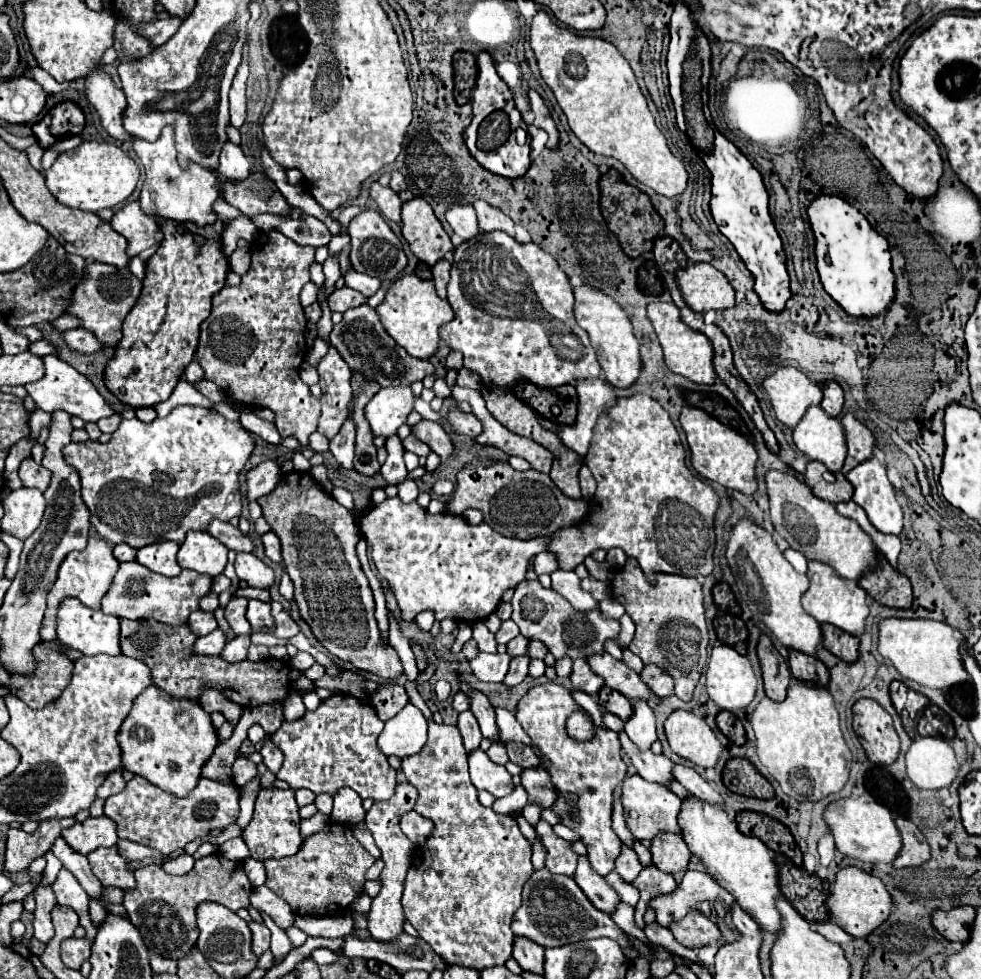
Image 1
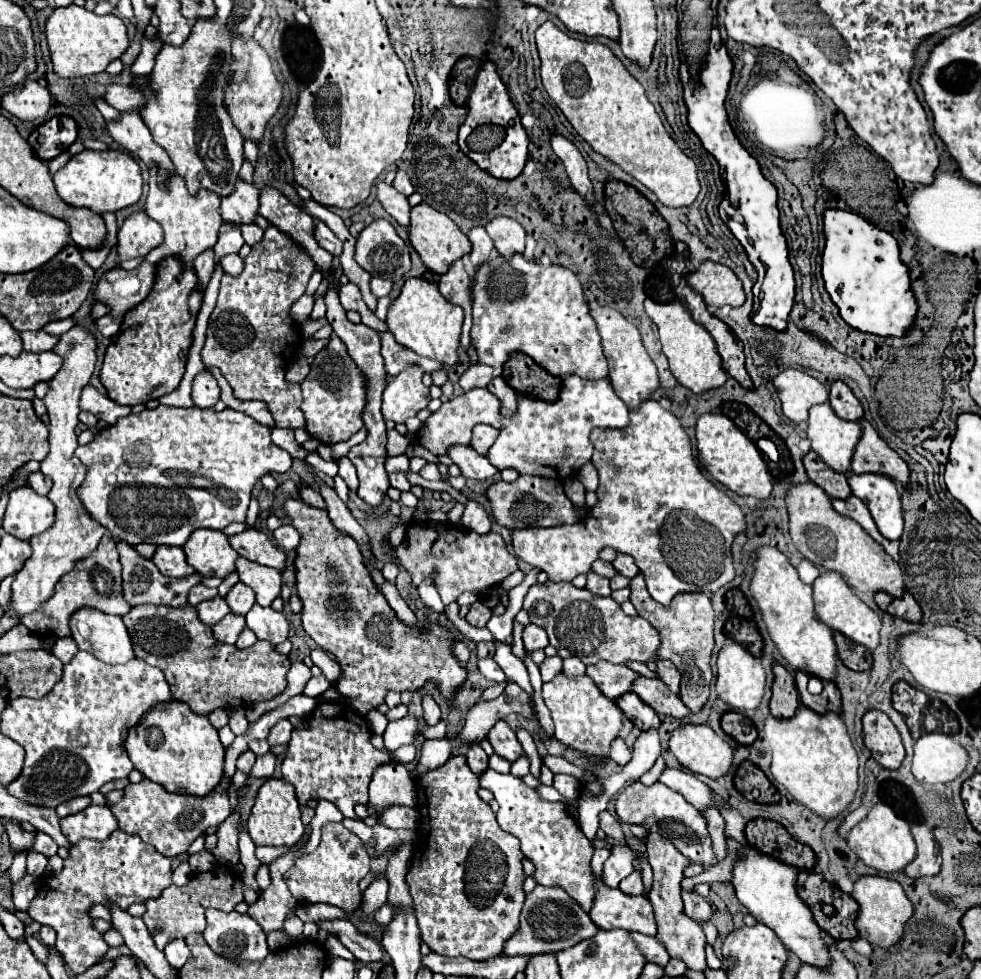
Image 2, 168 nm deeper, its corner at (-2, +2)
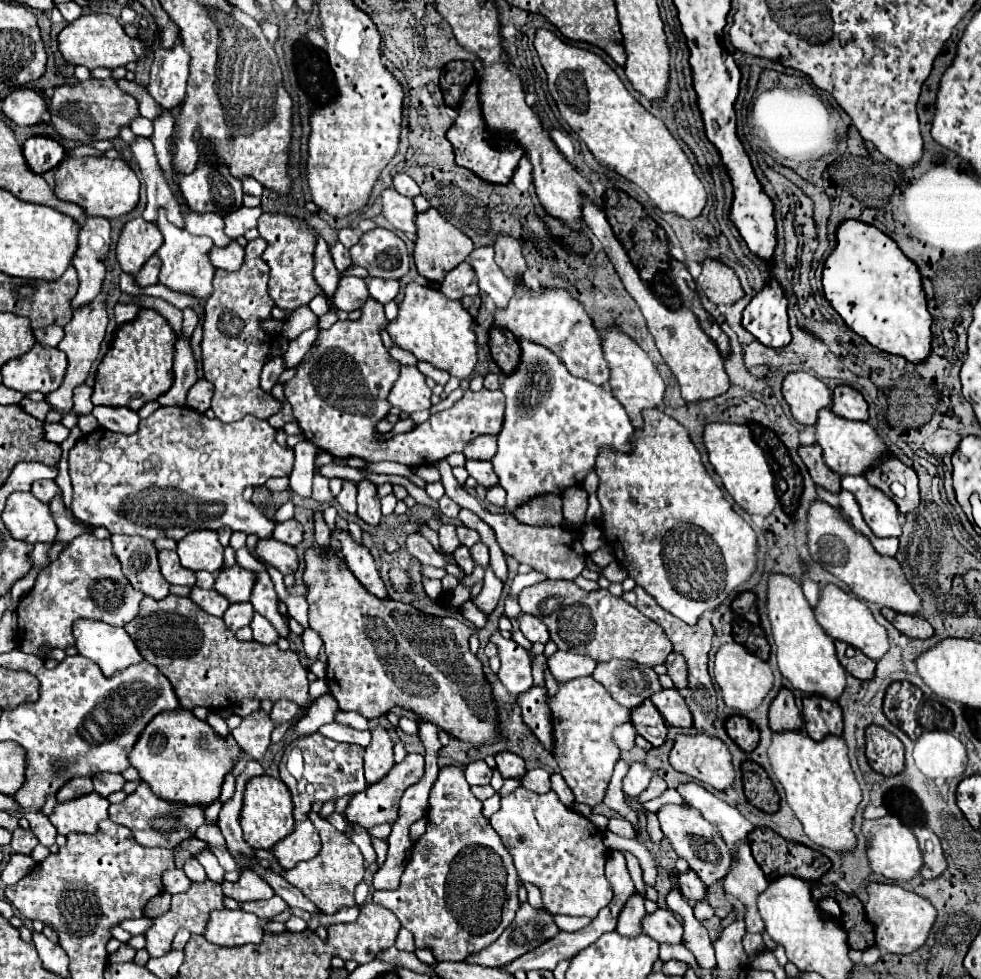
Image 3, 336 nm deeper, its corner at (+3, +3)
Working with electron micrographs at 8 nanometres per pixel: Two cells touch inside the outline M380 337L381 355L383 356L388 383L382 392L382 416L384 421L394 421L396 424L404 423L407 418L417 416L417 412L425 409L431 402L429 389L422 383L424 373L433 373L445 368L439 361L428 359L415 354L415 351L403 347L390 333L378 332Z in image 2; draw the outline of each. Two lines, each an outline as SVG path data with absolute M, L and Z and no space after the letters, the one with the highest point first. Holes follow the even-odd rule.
M389 330L378 332L378 335L380 337L381 355L383 356L388 378L396 377L405 369L414 366L421 367L421 369L424 369L424 373L429 374L445 368L444 365L439 364L439 361L417 355L415 351L411 351L397 343L397 340Z
M414 366L405 369L396 377L388 378L382 392L382 416L384 421L404 423L407 418L417 416L431 402L429 389L422 383L424 369Z

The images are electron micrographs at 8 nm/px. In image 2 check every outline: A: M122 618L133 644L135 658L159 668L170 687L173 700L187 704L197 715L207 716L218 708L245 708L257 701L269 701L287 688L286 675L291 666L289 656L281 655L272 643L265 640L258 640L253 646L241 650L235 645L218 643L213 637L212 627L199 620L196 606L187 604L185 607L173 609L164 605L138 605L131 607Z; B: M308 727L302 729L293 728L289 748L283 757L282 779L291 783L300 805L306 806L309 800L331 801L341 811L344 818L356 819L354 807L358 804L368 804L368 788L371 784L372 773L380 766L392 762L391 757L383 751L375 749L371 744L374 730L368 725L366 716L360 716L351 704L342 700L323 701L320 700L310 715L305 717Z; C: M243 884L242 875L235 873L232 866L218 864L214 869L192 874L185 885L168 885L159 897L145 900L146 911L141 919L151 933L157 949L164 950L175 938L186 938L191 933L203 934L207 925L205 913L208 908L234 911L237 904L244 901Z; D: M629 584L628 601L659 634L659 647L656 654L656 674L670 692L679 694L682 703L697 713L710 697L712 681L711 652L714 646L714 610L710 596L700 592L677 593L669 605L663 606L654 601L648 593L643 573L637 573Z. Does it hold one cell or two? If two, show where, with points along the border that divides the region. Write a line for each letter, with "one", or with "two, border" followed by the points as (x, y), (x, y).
A: one
B: one
C: one
D: two, border (656, 660), (667, 659), (678, 671), (680, 674), (679, 693)

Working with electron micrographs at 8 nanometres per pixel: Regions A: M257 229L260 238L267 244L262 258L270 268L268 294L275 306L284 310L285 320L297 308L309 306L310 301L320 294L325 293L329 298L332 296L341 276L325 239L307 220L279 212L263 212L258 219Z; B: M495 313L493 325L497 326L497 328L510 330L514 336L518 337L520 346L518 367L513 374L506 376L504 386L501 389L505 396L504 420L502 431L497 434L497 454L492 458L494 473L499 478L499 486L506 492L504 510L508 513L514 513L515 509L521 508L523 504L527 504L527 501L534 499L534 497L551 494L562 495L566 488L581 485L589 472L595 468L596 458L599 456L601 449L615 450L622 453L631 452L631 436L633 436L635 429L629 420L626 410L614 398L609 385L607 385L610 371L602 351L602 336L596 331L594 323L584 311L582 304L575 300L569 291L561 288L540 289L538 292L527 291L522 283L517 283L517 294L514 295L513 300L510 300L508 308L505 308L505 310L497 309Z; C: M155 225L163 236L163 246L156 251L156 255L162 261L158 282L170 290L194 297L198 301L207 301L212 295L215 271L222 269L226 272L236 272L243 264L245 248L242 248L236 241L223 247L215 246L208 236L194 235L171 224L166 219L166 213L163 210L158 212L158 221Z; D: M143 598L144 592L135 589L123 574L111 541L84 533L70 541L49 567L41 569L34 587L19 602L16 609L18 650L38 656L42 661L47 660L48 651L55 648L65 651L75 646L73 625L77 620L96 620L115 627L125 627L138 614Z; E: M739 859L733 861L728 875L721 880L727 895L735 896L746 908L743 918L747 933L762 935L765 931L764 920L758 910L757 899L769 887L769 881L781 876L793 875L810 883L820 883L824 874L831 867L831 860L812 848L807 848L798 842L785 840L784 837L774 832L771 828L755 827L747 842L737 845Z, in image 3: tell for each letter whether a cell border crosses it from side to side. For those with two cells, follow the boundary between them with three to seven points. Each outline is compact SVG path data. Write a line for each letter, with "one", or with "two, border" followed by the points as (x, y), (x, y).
A: two, border (319, 235), (314, 248), (314, 267), (312, 272), (315, 281), (323, 292)
B: two, border (518, 338), (522, 336), (547, 347), (573, 375), (598, 385), (606, 385)
C: two, border (212, 244), (207, 251), (207, 258), (209, 263), (216, 269)
D: one
E: two, border (747, 842), (751, 856), (768, 881)

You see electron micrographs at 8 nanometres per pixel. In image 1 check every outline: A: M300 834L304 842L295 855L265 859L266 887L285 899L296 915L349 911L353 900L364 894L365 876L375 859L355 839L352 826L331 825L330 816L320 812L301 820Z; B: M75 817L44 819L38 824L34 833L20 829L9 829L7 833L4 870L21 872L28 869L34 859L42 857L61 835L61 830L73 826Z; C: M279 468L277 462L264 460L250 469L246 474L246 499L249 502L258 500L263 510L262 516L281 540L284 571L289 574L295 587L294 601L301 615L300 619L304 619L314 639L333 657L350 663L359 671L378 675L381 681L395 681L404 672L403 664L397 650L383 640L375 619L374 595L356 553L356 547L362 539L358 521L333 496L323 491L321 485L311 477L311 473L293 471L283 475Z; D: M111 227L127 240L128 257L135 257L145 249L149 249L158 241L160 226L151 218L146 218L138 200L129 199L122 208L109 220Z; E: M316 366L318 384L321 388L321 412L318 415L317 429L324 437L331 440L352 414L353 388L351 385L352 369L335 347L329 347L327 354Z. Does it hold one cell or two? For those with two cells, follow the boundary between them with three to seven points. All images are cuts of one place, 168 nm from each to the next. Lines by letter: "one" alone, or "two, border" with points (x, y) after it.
A: two, border (330, 824), (328, 823), (321, 827), (304, 840)
B: one
C: two, border (284, 475), (267, 494), (257, 499)
D: one
E: one

